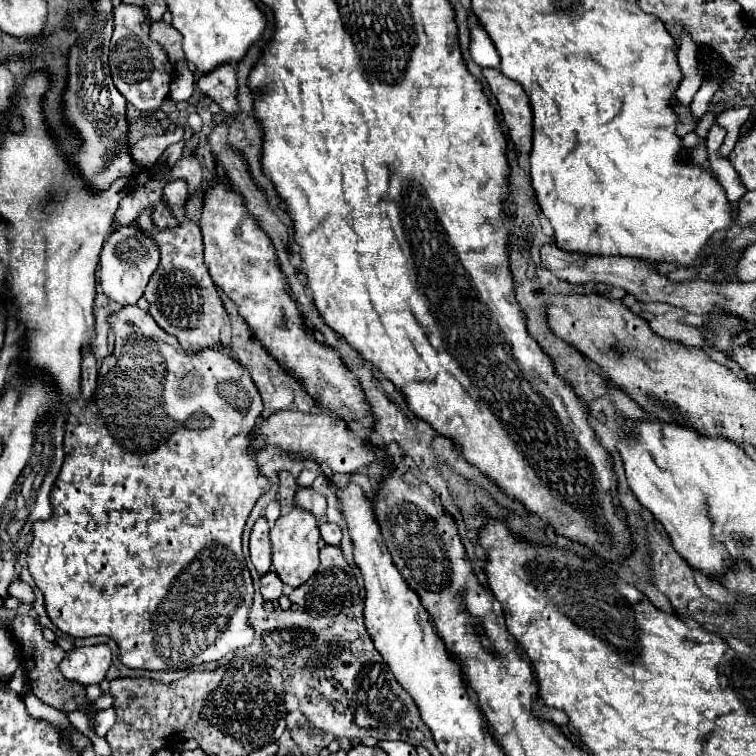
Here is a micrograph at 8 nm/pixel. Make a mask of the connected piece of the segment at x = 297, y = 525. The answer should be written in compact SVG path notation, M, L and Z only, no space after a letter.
M293 509L287 517L281 517L271 527L271 543L273 543L273 571L279 579L289 587L303 585L311 575L315 575L319 567L319 529L317 519L303 511Z

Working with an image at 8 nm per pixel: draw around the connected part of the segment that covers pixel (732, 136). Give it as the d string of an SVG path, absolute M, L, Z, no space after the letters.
M737 107L737 109L725 111L725 113L721 113L717 117L717 123L727 129L727 135L725 135L725 139L719 149L720 156L729 156L738 141L739 129L749 119L749 115L751 115L751 107Z

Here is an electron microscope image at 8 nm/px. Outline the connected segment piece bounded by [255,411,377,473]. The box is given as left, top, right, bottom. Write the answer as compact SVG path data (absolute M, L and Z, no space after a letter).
M279 411L263 421L263 425L257 427L257 435L265 435L265 439L259 441L259 449L265 447L265 443L279 445L285 451L291 451L301 457L301 453L311 453L317 463L331 469L333 473L353 473L361 467L371 465L377 459L377 451L367 445L367 441L355 437L347 423L339 417L331 415L311 415L311 413L299 413L299 411Z

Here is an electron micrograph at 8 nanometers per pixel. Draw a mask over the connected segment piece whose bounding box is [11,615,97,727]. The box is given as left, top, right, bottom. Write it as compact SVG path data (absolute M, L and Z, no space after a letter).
M19 615L11 621L11 633L15 635L15 639L19 641L21 647L21 657L23 657L23 669L29 675L29 687L31 693L37 695L43 703L59 709L59 711L83 711L89 715L91 719L91 727L93 727L93 717L97 713L93 701L87 699L85 695L85 685L81 683L71 683L67 679L63 679L61 671L59 671L59 663L65 657L65 651L57 645L57 643L49 643L45 641L43 633L41 633L41 625L29 617L29 615Z

